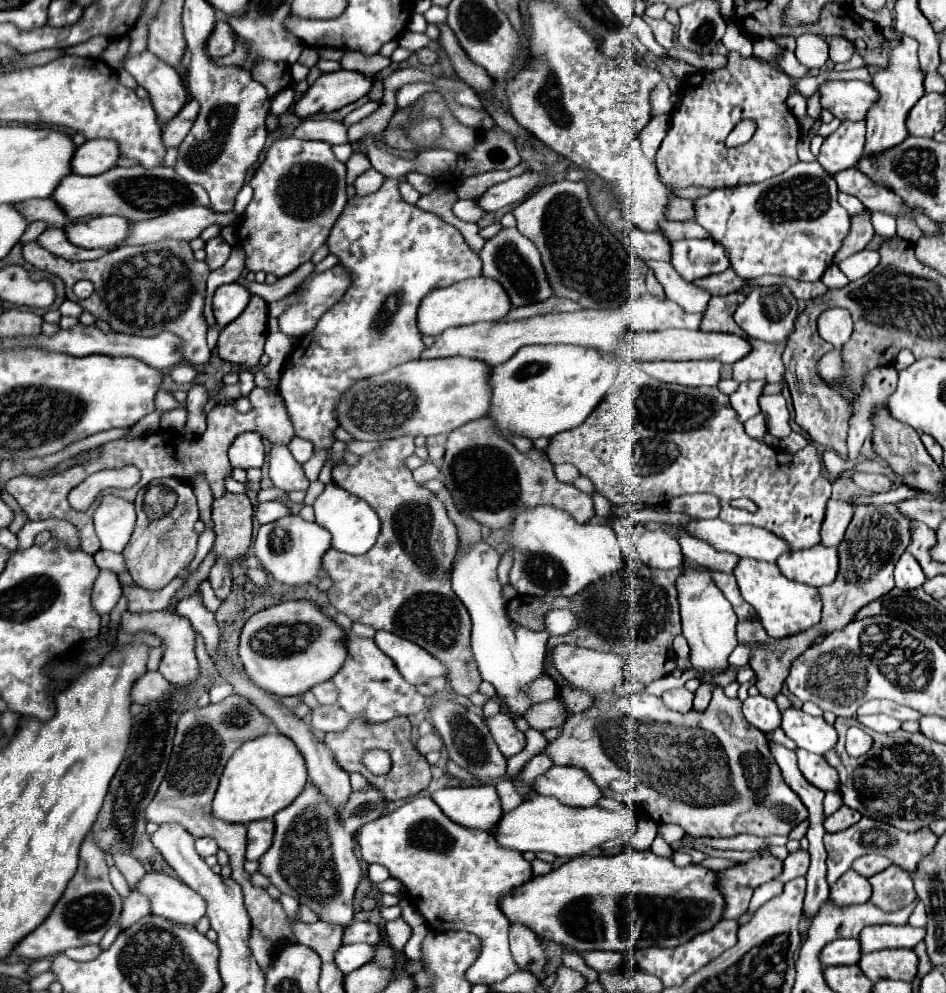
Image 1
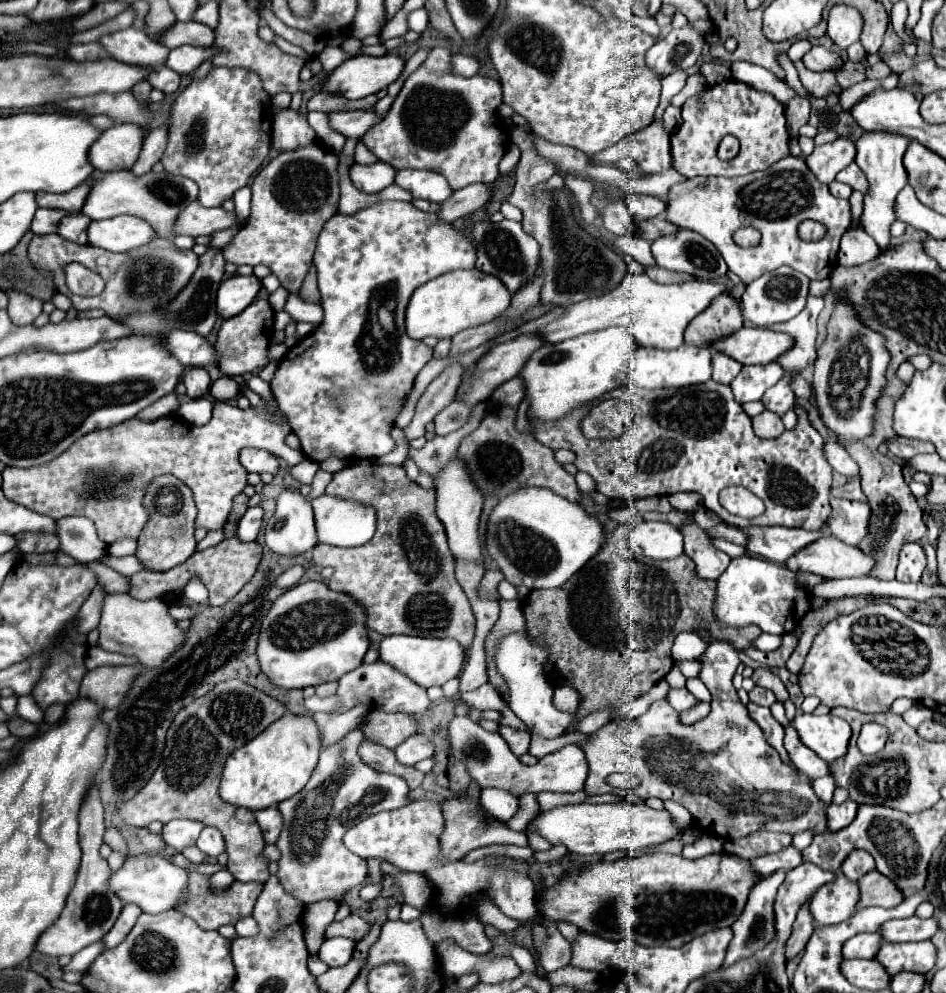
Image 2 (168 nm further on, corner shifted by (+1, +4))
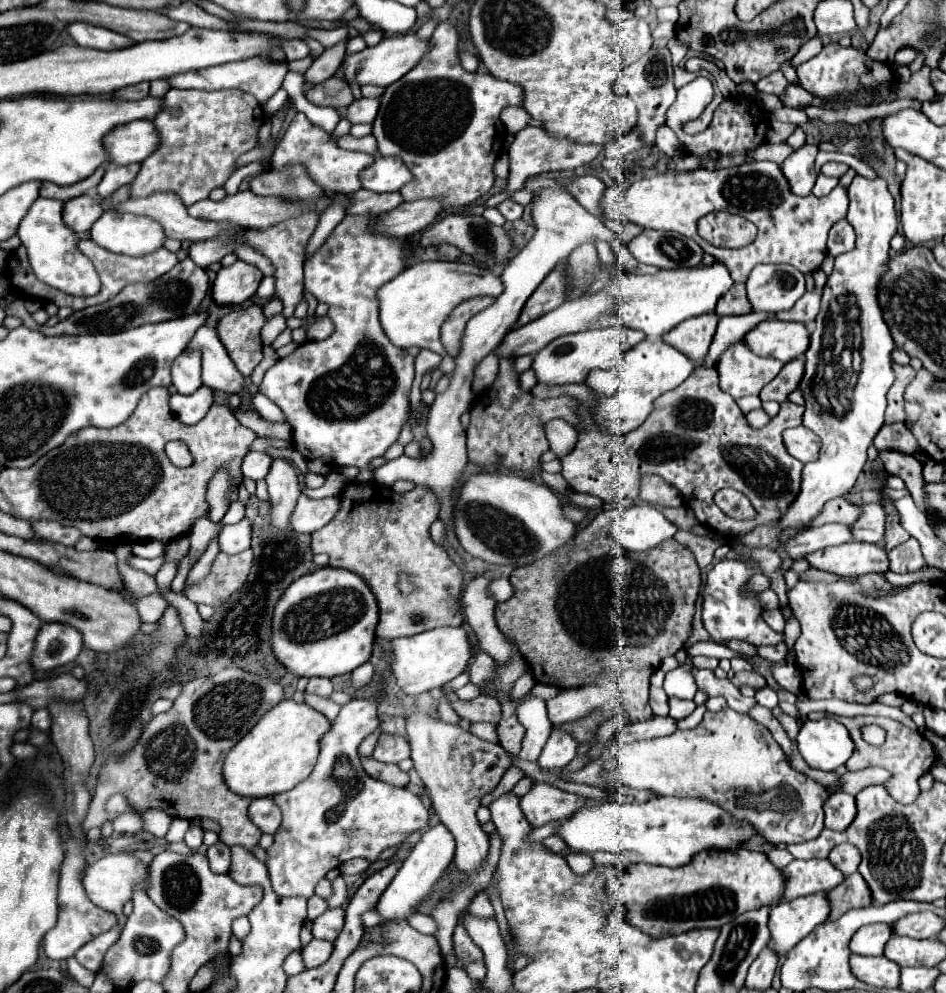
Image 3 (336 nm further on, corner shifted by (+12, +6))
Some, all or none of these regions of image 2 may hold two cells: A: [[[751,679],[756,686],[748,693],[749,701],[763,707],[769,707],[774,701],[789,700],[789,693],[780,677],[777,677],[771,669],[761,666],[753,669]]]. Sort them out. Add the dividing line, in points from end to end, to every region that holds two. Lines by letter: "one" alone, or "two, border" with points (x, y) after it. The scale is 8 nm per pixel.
A: two, border (756, 685), (767, 688), (777, 700)

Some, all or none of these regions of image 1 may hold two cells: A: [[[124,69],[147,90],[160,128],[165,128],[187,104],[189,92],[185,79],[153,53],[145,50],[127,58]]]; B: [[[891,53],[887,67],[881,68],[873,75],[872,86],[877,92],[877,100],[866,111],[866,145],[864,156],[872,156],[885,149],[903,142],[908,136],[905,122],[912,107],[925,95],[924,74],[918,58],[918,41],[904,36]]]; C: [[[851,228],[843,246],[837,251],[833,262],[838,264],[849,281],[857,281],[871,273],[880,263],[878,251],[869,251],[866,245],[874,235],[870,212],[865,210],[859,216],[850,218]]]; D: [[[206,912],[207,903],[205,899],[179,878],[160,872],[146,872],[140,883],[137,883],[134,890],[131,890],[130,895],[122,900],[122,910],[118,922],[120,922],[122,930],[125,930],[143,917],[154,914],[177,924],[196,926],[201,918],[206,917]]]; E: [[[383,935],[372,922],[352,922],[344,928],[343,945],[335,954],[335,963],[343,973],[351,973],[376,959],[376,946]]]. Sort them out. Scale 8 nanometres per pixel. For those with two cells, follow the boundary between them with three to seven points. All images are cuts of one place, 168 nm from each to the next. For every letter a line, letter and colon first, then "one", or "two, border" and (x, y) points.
A: one
B: one
C: two, border (865, 248), (863, 247), (847, 256), (838, 264)
D: two, border (134, 890), (139, 890), (149, 899), (151, 913)
E: two, border (343, 945), (365, 942), (375, 946)

